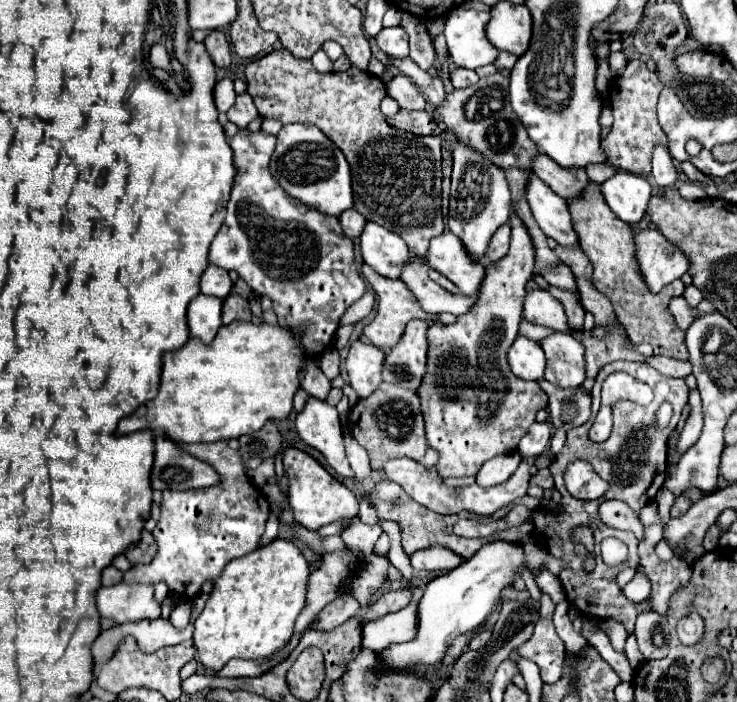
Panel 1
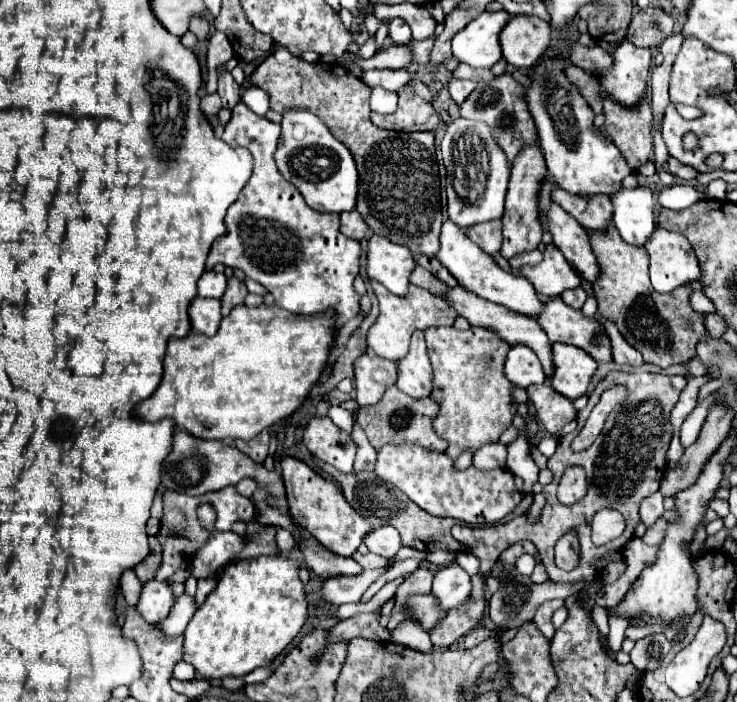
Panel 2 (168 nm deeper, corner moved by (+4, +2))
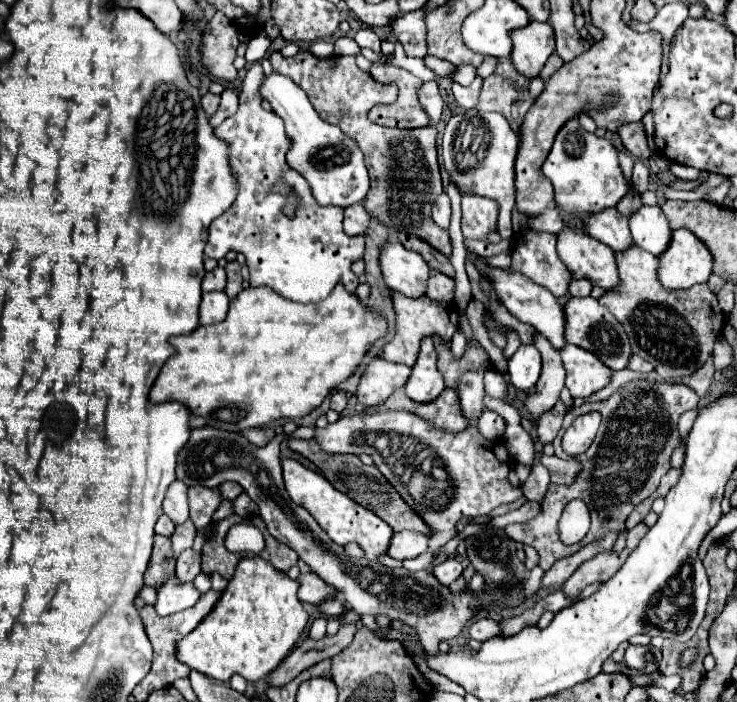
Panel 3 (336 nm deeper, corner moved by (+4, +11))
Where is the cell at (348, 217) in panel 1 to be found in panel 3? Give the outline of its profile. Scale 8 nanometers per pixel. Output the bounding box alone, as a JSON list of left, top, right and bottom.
[343,205,369,235]

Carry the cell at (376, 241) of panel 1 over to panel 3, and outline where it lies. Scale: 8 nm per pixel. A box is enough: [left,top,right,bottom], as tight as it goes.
[381,241,429,299]

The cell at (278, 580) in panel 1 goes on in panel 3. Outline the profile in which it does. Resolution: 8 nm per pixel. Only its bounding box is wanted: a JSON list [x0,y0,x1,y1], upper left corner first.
[177,557,307,681]

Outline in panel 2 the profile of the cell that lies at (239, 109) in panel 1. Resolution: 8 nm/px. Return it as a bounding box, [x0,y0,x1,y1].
[219,72,241,110]

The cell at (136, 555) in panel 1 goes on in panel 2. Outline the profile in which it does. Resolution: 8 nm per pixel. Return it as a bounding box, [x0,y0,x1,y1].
[135,536,161,582]

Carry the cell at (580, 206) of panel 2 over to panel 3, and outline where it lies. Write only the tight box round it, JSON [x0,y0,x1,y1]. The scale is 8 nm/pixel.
[583,209,633,253]

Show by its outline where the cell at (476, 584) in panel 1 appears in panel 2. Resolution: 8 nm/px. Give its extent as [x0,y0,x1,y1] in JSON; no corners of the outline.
[431,564,471,612]

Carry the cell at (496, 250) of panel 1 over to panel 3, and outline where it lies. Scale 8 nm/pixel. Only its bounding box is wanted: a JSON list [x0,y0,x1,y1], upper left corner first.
[461,193,499,239]

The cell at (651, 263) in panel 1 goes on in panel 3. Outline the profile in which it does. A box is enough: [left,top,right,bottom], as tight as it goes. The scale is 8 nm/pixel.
[659,229,713,289]

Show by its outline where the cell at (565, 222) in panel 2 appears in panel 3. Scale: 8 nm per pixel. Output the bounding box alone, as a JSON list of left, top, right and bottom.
[557,227,619,291]

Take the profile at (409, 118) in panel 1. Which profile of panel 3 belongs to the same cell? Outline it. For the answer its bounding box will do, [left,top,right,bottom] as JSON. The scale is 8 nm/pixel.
[369,65,427,129]

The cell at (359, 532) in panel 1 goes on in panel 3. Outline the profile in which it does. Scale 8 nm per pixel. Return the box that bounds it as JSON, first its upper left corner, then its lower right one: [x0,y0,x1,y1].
[389,531,427,561]

